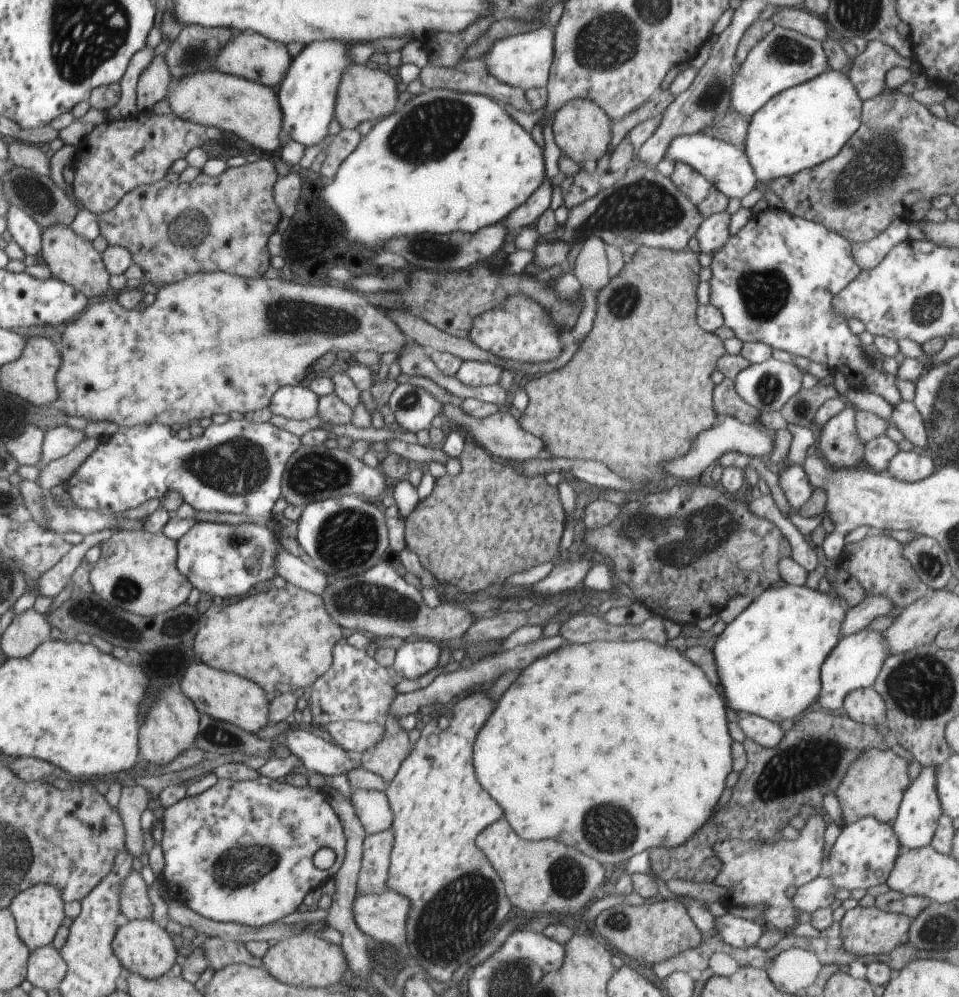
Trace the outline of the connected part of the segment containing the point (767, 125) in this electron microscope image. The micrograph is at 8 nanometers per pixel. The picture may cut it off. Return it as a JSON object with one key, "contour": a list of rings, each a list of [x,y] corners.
{"contour":[[[828,69],[816,78],[773,96],[751,116],[745,144],[742,148],[744,148],[750,166],[756,175],[756,182],[764,187],[763,198],[770,208],[783,209],[784,203],[770,189],[769,183],[782,177],[790,178],[800,171],[808,171],[834,158],[844,146],[847,146],[848,139],[854,132],[861,127],[862,111],[863,100],[858,96],[846,71]]]}

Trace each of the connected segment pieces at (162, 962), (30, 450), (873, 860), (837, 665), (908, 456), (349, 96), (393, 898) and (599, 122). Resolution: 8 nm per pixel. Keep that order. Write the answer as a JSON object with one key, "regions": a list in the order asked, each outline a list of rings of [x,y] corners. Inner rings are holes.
{"regions":[[[[150,920],[125,921],[112,946],[116,956],[121,958],[121,964],[130,973],[139,974],[150,980],[160,979],[162,974],[166,974],[176,964],[178,956],[172,938],[160,926],[156,926],[156,922]]],[[[34,424],[26,425],[21,435],[5,444],[5,449],[15,458],[18,468],[39,467],[45,432]]],[[[862,817],[862,820],[844,824],[833,850],[829,853],[830,864],[835,868],[830,876],[831,881],[836,888],[847,888],[850,891],[854,888],[868,890],[870,887],[884,884],[901,850],[894,829],[876,817]]],[[[870,626],[842,637],[822,663],[821,691],[818,702],[824,708],[832,711],[838,710],[850,691],[873,686],[888,655],[890,655],[889,648],[883,632]]],[[[899,451],[887,465],[890,476],[906,483],[916,483],[932,476],[937,470],[931,453]]],[[[352,64],[343,75],[341,86],[338,89],[335,102],[335,116],[342,129],[355,129],[365,120],[373,121],[376,118],[384,119],[398,110],[400,93],[396,80],[387,73],[387,69],[368,68],[367,65]]],[[[391,889],[382,895],[358,895],[353,914],[358,929],[378,943],[406,944],[406,924],[411,902]]],[[[575,98],[556,111],[553,134],[562,154],[582,165],[588,160],[599,161],[606,154],[610,146],[611,125],[611,118],[597,104]]]]}

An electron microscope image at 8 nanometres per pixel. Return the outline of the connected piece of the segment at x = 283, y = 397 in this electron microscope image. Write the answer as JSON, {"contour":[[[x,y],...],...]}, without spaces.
{"contour":[[[286,385],[279,388],[269,404],[272,414],[294,420],[308,420],[317,414],[319,396],[310,388],[300,385]]]}

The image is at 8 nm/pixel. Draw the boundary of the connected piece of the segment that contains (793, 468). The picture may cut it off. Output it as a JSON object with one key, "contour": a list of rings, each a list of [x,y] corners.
{"contour":[[[792,463],[779,476],[779,486],[791,508],[799,509],[812,496],[813,489],[802,464]]]}

